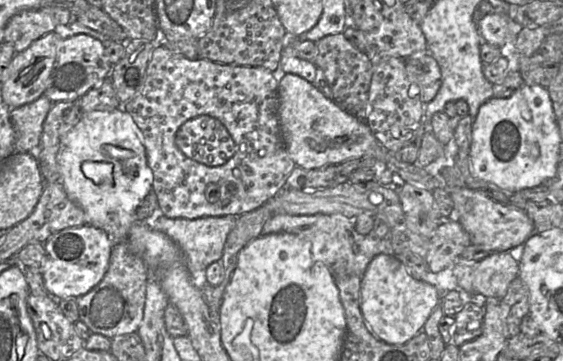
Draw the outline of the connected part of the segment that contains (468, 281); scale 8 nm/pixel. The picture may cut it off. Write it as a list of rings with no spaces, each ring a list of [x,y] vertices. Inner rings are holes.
[[[509,251],[492,252],[481,260],[459,257],[453,274],[460,289],[501,299],[510,283],[519,276],[519,262]]]

